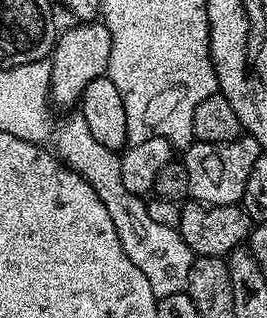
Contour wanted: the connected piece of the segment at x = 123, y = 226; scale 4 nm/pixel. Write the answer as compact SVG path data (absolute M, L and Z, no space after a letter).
M81 122L60 125L54 136L54 144L57 155L94 187L96 194L104 202L104 208L108 210L108 214L112 214L112 222L116 226L120 244L124 246L124 254L128 254L128 258L132 258L132 262L140 266L140 274L148 278L148 286L152 286L155 296L161 298L183 291L195 254L186 245L177 228L160 226L160 222L152 219L143 197L133 196L128 190L124 190L121 155L108 150L108 146L100 146L100 142L92 138L92 130L88 130L88 126Z

